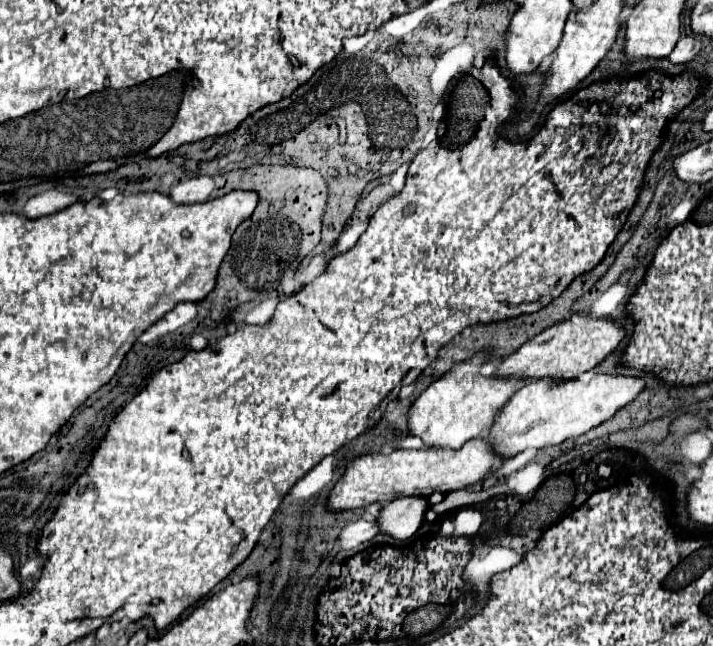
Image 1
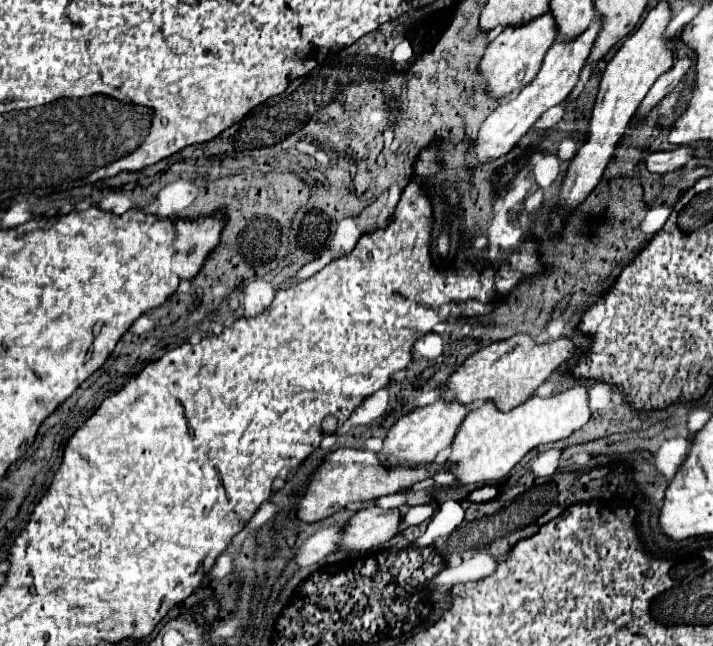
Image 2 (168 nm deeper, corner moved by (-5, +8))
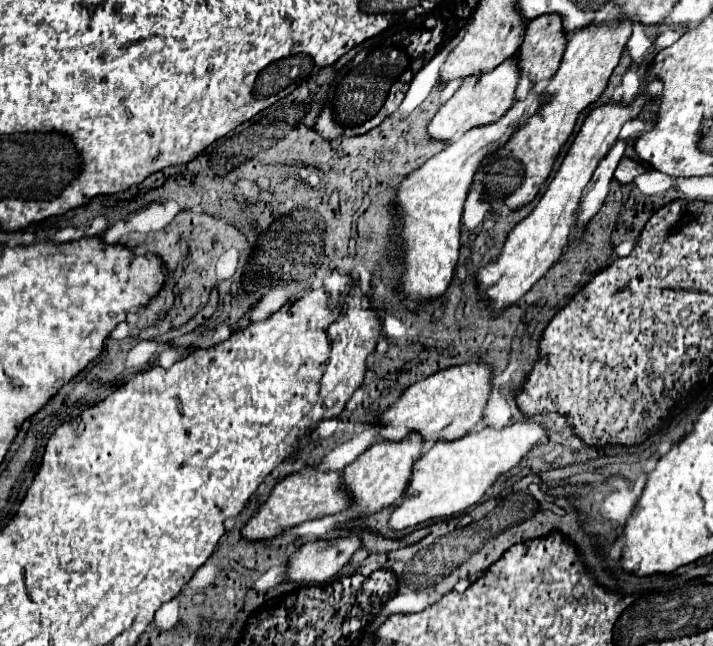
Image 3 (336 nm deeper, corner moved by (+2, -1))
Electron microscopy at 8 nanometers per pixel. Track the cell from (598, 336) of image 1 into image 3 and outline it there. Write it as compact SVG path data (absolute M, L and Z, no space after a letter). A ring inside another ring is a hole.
M472 362L440 370L402 392L402 396L386 408L376 424L380 426L380 440L400 442L410 432L418 432L424 442L432 440L458 440L474 428L484 412L492 392L492 368L488 364Z

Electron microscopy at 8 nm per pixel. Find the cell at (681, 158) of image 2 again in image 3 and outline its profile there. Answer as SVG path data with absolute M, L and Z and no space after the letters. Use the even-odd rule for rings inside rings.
M622 158L616 172L614 172L614 180L618 180L620 184L630 184L634 180L634 176L646 172L646 168L640 162L634 162L630 158Z

